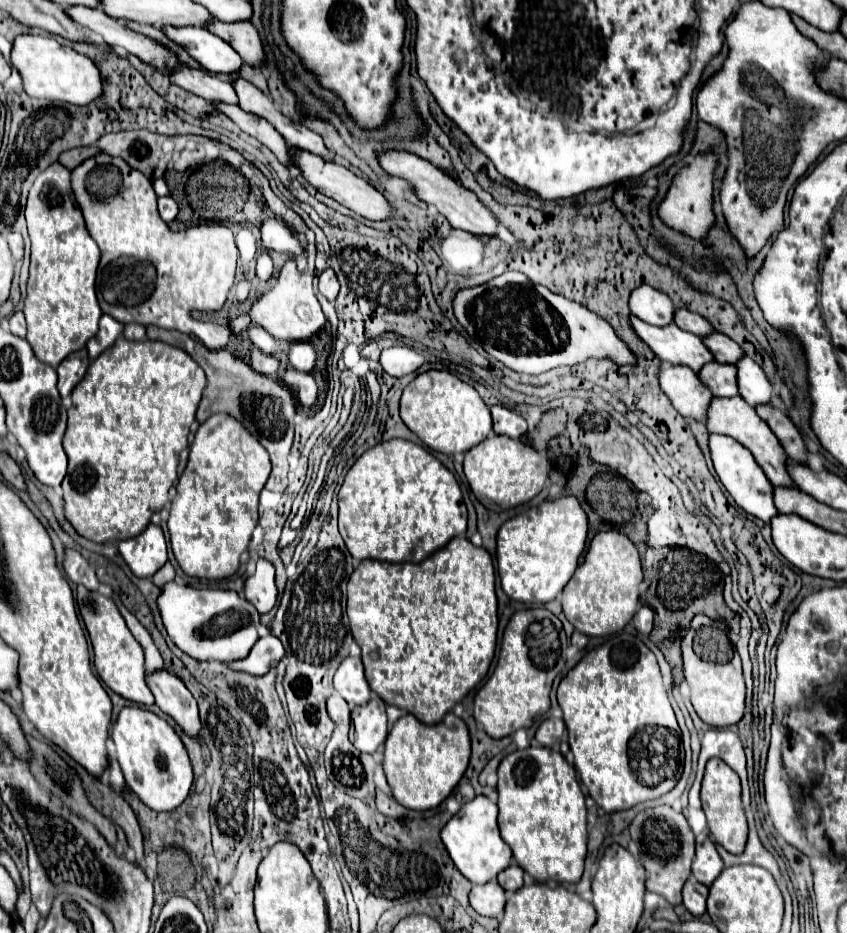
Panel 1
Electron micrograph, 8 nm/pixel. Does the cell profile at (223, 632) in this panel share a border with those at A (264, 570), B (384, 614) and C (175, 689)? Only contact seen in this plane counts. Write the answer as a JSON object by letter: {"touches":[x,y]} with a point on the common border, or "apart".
{"A":{"touches":[251,603]},"B":"apart","C":"apart"}

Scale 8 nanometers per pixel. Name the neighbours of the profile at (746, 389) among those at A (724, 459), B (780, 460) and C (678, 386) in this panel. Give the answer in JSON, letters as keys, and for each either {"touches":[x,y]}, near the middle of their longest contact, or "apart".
{"A":"apart","B":{"touches":[746,401]},"C":"apart"}

